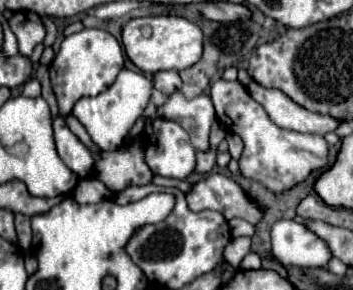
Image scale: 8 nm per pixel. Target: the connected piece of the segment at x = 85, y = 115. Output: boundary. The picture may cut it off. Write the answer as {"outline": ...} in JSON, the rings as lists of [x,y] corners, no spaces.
{"outline":[[[123,69],[117,75],[115,83],[107,91],[103,91],[97,97],[83,97],[83,99],[79,99],[75,103],[75,107],[73,107],[73,115],[85,125],[87,133],[91,135],[91,141],[99,149],[113,151],[113,149],[119,149],[123,145],[123,139],[127,137],[129,129],[143,115],[143,111],[145,111],[145,107],[149,103],[151,91],[153,91],[153,83],[151,83],[149,77],[145,77],[139,71]]]}

